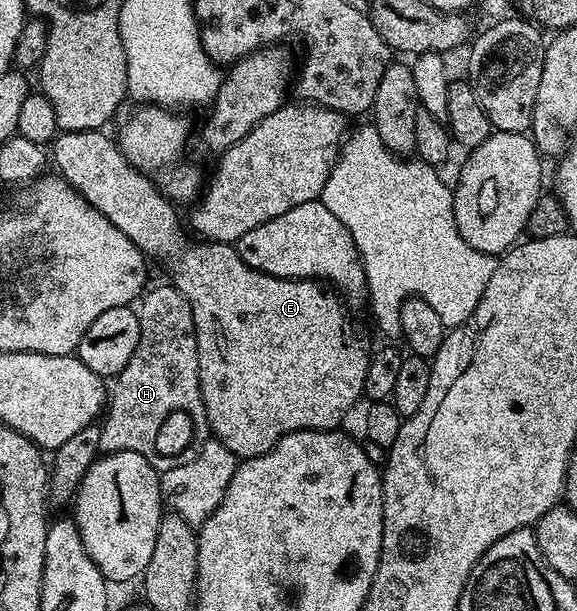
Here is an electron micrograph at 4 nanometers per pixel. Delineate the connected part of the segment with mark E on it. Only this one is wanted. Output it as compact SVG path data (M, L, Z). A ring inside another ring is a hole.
M104 129L99 130L84 130L83 132L71 132L70 130L58 133L57 137L53 139L51 143L51 149L53 149L53 154L51 150L51 162L55 165L56 173L60 174L61 177L69 181L69 185L73 187L77 193L83 195L86 200L92 204L99 212L103 212L103 216L107 216L107 220L111 220L111 224L115 228L119 228L119 232L123 232L127 236L127 240L131 240L136 246L141 249L142 254L145 255L146 259L153 260L153 258L158 258L161 262L166 262L169 265L169 270L173 273L173 278L171 278L171 284L177 291L187 300L187 304L191 304L191 316L195 320L195 336L197 337L197 351L199 352L199 384L201 385L201 395L203 396L203 404L205 405L205 411L207 412L207 420L209 421L209 428L212 434L212 437L216 439L218 443L227 448L231 448L231 452L237 455L238 459L244 460L246 458L254 458L260 454L266 454L266 452L273 447L276 442L281 439L283 436L287 436L291 432L296 430L335 430L338 429L342 424L341 421L349 414L349 409L356 404L357 401L362 401L363 395L365 393L365 381L367 380L367 368L369 367L369 360L371 357L371 350L368 350L365 347L365 342L356 334L355 331L349 327L349 322L345 319L345 306L346 303L342 301L340 297L336 298L333 294L328 294L326 287L322 285L320 281L314 280L312 278L280 278L274 274L264 274L259 272L255 268L251 268L246 264L243 259L239 256L236 245L230 244L228 242L206 242L204 240L197 240L197 243L194 246L189 246L190 235L180 230L181 222L177 219L177 210L178 207L174 203L170 202L168 198L165 197L164 193L155 185L154 179L148 174L143 174L141 171L136 170L134 166L129 163L127 159L123 156L120 147L117 145L116 141L112 137L109 138L105 135L106 131Z

